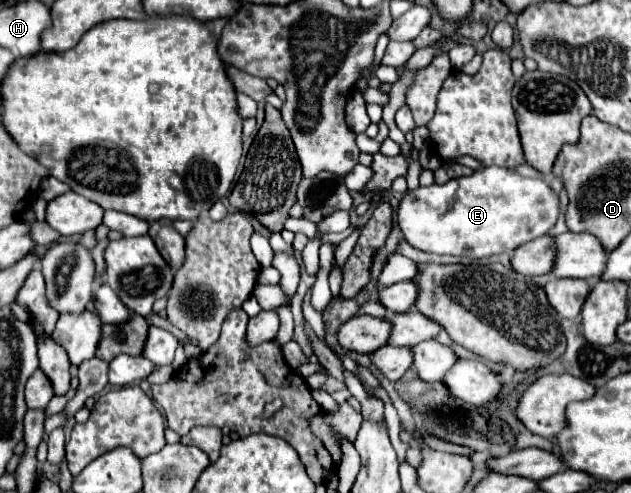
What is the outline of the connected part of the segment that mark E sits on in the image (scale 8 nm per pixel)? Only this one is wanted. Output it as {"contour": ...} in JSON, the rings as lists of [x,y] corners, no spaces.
{"contour":[[[485,166],[475,170],[471,176],[461,176],[445,182],[443,186],[433,184],[427,188],[409,190],[397,212],[397,222],[405,234],[405,240],[415,248],[433,254],[487,258],[493,254],[515,250],[517,246],[531,242],[539,236],[549,234],[559,218],[559,196],[551,190],[551,184],[541,178],[523,178],[513,170],[499,166]]]}

